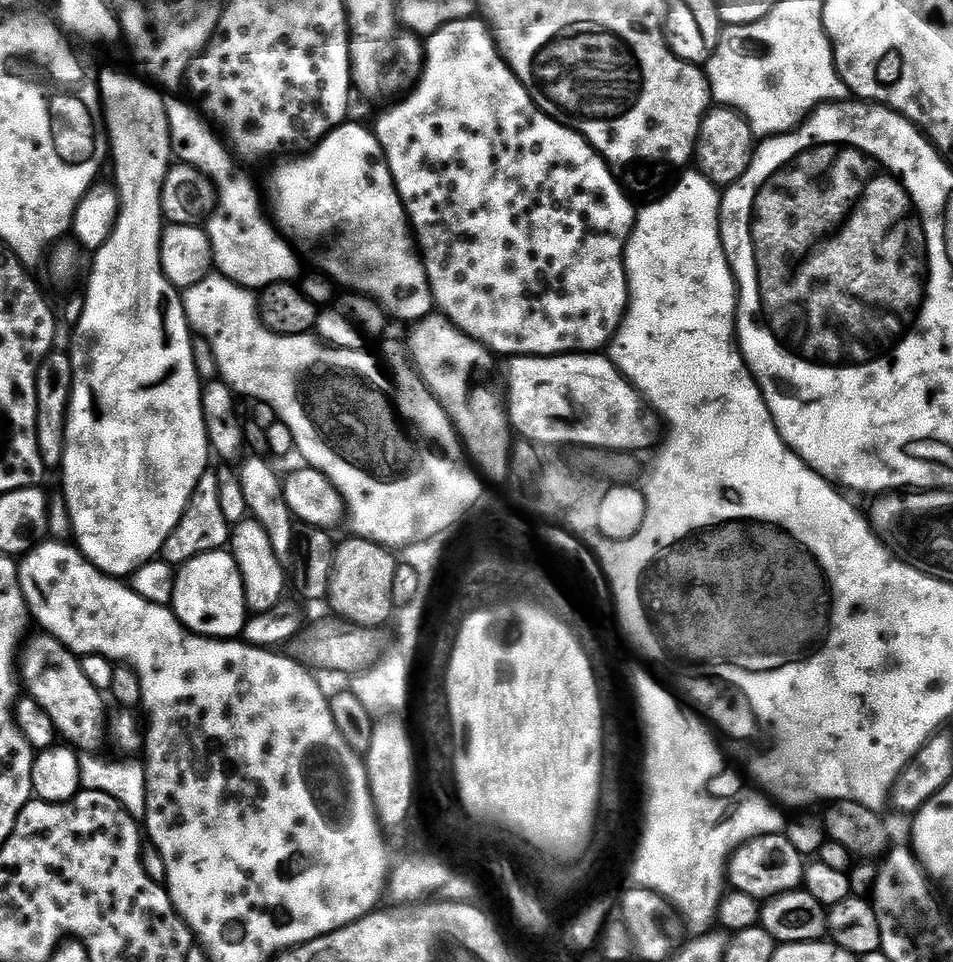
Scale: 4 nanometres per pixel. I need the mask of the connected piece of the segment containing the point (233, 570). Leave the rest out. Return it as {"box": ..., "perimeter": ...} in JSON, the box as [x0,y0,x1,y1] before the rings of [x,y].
{"box":[170,551,250,640],"perimeter":[[[231,551],[202,554],[179,565],[170,607],[180,623],[196,636],[207,636],[210,640],[239,637],[245,631],[250,613],[244,597],[244,583]]]}

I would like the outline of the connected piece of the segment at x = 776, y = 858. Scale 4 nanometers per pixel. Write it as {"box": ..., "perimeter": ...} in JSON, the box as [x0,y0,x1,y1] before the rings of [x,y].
{"box":[726,835,805,902],"perimeter":[[[787,835],[759,836],[740,845],[732,853],[732,859],[728,862],[726,880],[735,891],[749,895],[759,902],[767,902],[773,896],[797,891],[804,883],[805,867],[805,853],[794,850],[794,842],[790,842]]]}

